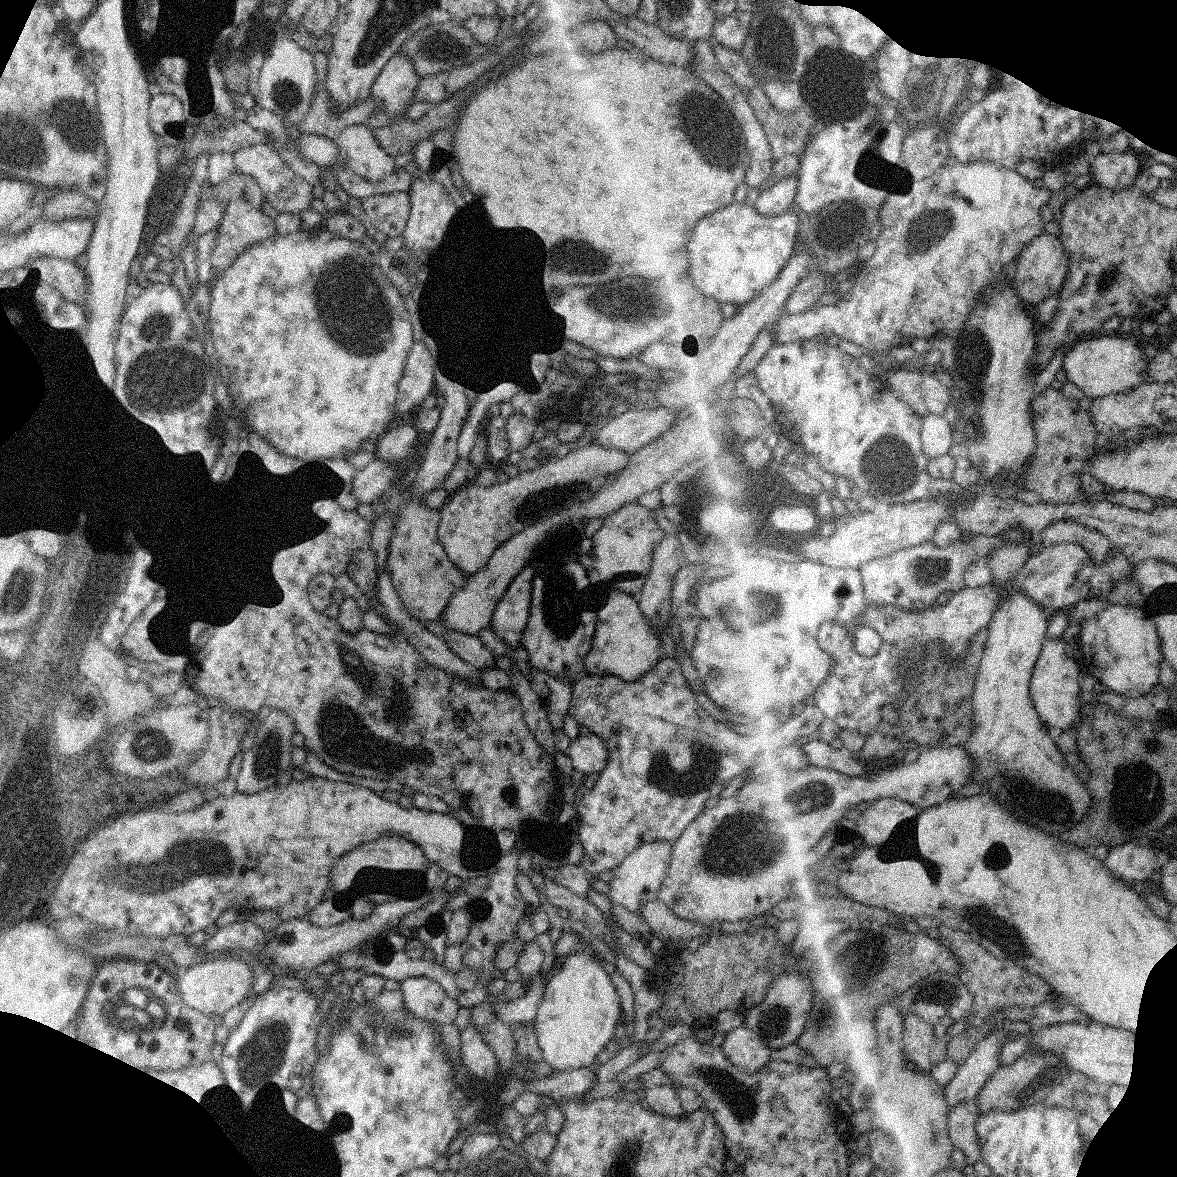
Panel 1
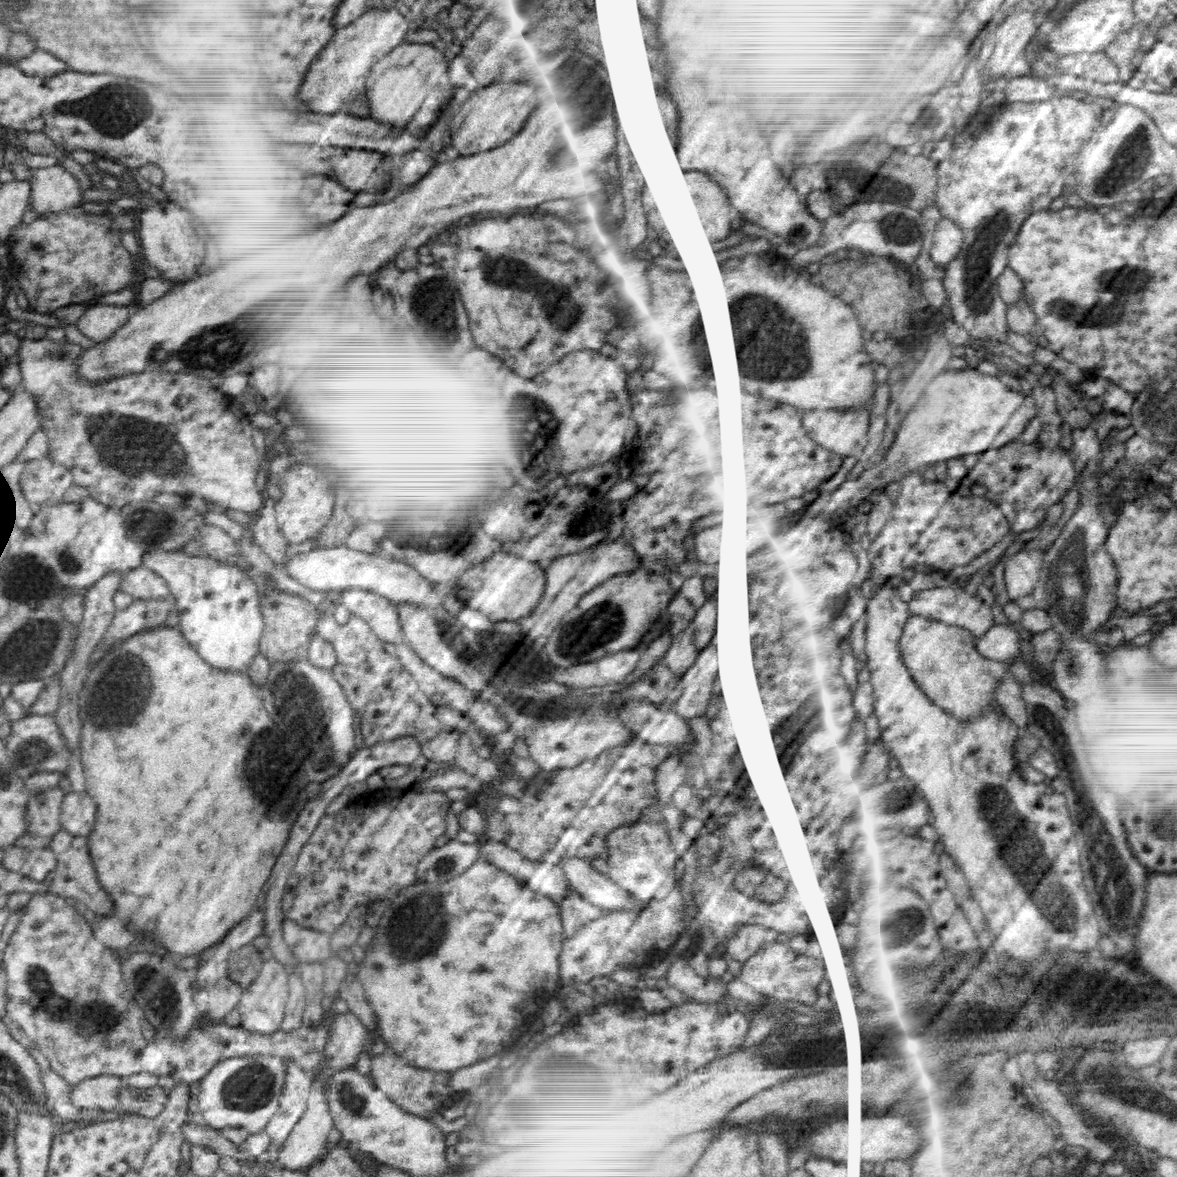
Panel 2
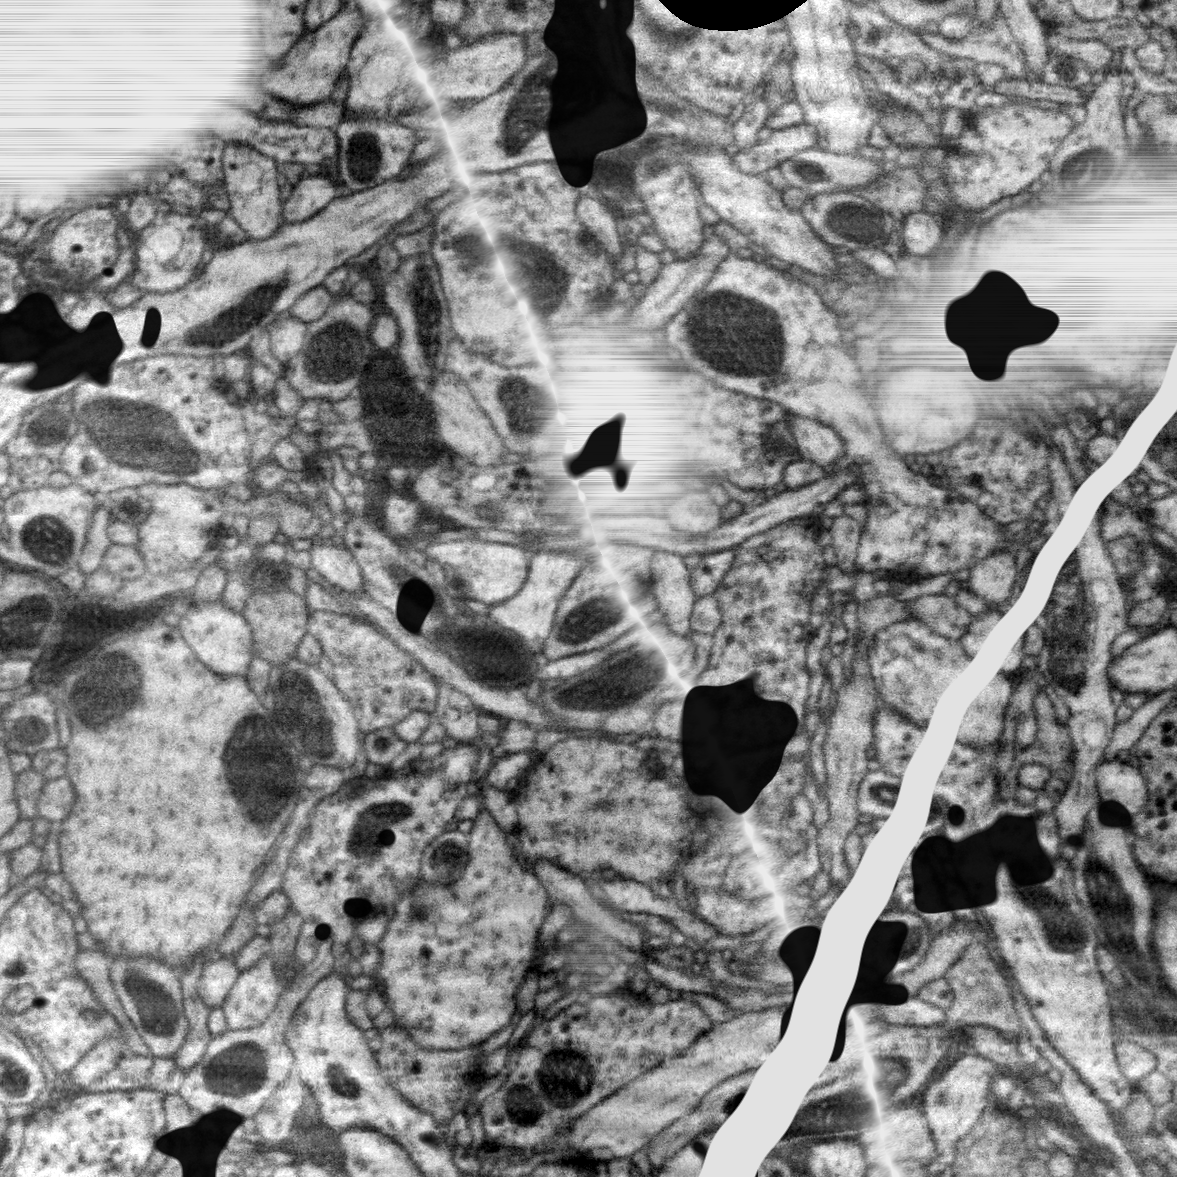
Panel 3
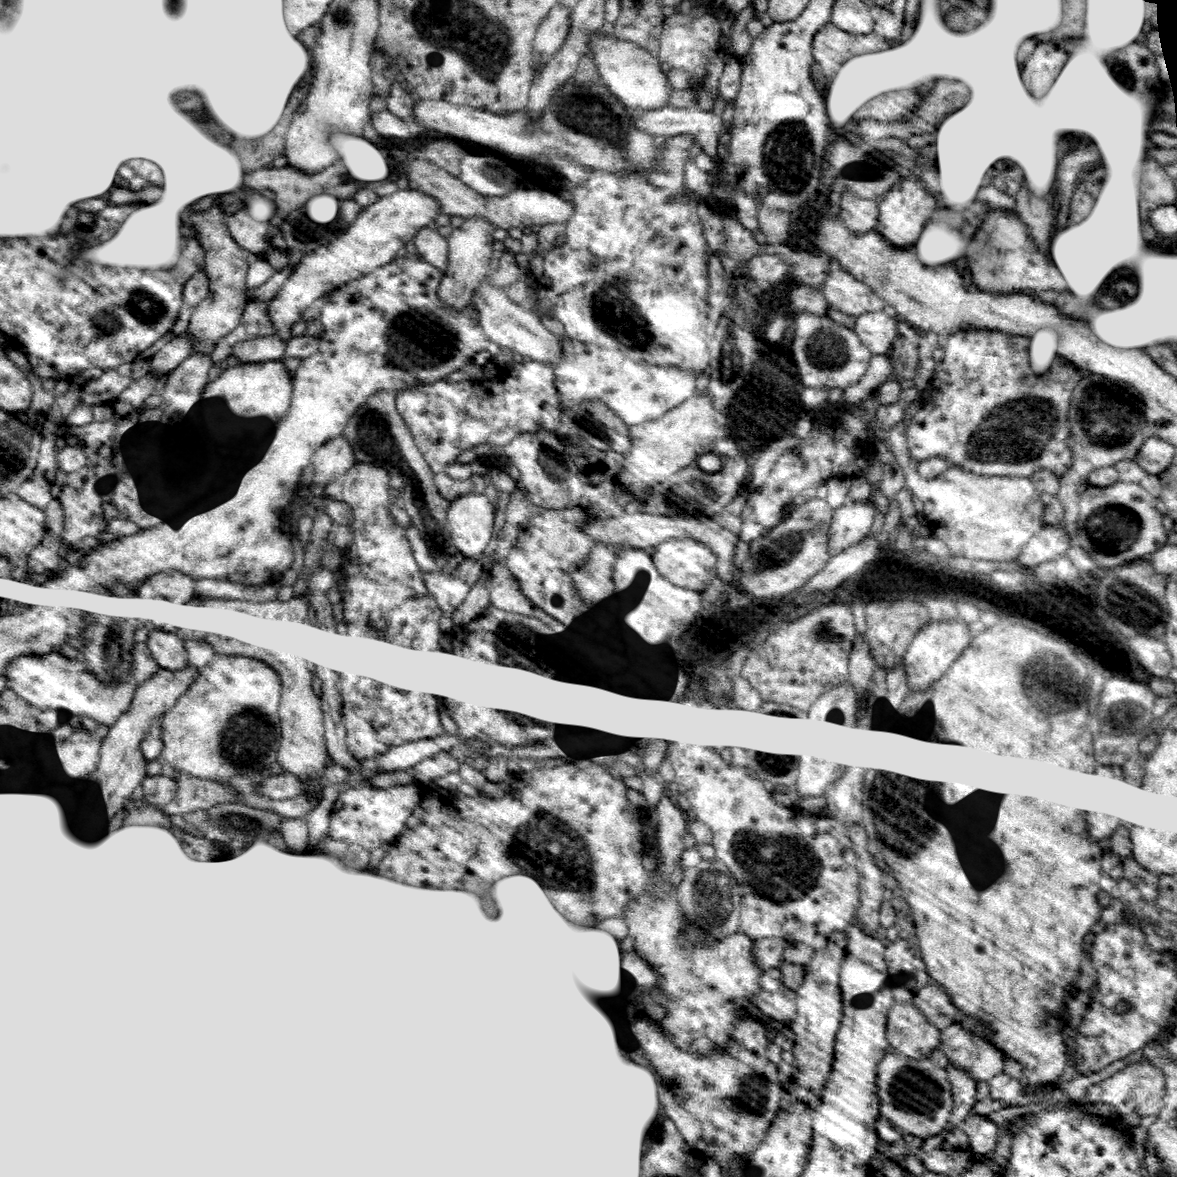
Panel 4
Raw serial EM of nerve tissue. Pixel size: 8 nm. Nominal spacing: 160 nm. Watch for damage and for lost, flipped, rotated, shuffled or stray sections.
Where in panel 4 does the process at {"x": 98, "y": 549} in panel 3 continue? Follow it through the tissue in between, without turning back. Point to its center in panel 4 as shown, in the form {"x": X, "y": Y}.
{"x": 1106, "y": 418}

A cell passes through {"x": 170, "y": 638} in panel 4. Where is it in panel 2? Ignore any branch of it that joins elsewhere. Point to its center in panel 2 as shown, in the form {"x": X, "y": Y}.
{"x": 1002, "y": 644}

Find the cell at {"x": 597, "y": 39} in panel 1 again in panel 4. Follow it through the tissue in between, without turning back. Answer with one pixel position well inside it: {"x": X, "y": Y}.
{"x": 1101, "y": 819}

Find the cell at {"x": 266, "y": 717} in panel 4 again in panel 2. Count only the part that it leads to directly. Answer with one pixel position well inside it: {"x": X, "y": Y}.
{"x": 944, "y": 661}

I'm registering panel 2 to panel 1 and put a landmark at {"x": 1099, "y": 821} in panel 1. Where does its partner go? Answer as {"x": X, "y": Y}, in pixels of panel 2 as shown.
{"x": 570, "y": 14}

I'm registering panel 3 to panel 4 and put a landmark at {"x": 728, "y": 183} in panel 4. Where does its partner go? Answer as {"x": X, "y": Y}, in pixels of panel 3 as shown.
{"x": 423, "y": 184}

